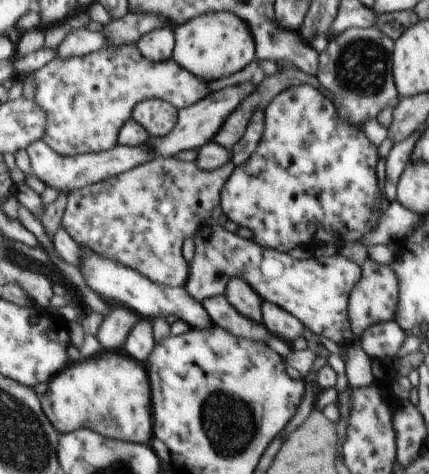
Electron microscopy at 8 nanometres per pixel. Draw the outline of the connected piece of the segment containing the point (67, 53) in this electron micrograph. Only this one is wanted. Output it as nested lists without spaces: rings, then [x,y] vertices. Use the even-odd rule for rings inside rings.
[[[86,28],[72,30],[57,47],[57,57],[69,60],[73,57],[84,57],[92,52],[108,47],[107,36],[101,32],[88,31]]]

